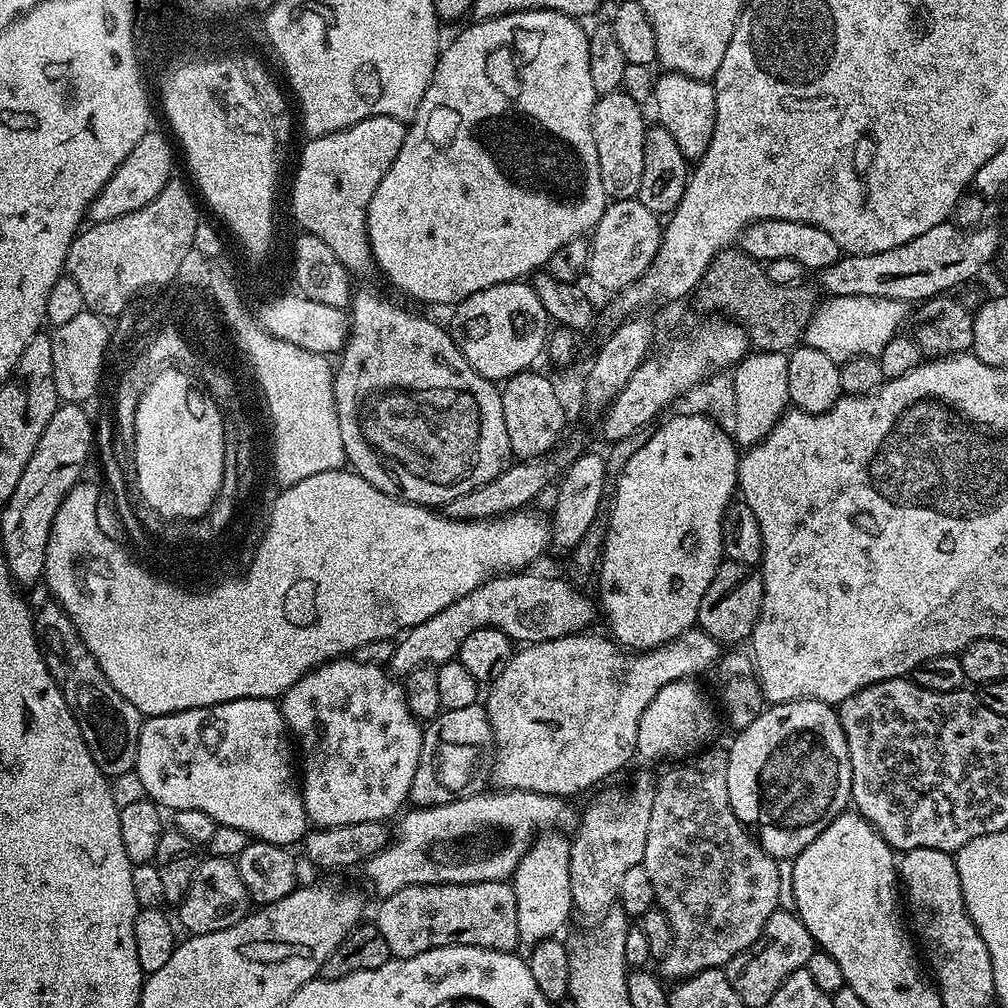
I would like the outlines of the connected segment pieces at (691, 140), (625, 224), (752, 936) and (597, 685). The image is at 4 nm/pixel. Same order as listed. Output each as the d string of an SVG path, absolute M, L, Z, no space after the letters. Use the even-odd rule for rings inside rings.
M664 72L656 76L654 105L659 127L670 130L678 150L690 162L698 162L706 154L716 121L716 90L709 81L695 80L677 72Z
M640 200L611 201L590 233L587 275L592 275L593 282L600 288L619 290L632 284L648 269L650 262L654 262L661 231L661 217L646 210Z
M723 747L711 748L677 763L677 768L657 779L654 806L650 809L650 830L646 830L646 874L650 874L656 904L666 914L672 931L670 950L659 961L658 968L672 982L687 980L708 968L723 969L730 958L758 939L762 926L766 926L766 918L780 908L781 865L765 852L764 845L734 814L726 786L727 751Z
M693 626L688 631L678 634L673 640L667 640L664 644L659 644L653 648L643 650L629 650L621 646L615 639L604 636L588 636L592 634L577 634L558 638L557 640L547 640L541 644L529 644L521 647L513 655L512 660L498 674L498 678L492 681L486 692L488 704L488 725L492 728L492 742L494 745L494 759L490 769L491 779L497 780L499 787L513 792L537 792L549 798L556 796L576 796L579 792L584 792L587 788L595 789L603 785L607 776L612 776L628 759L637 755L636 739L638 738L639 719L642 718L643 711L650 702L654 701L654 696L668 683L678 682L679 680L692 680L699 677L699 672L707 673L712 665L720 659L722 655L722 645L714 638L710 638L705 632L700 631L699 627Z

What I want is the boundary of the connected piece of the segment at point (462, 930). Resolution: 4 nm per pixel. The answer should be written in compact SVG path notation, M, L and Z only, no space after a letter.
M483 880L482 882L474 882L473 884L411 884L405 888L399 888L397 892L383 897L379 902L381 903L380 909L377 910L376 917L374 917L376 929L380 932L382 938L386 938L386 946L390 946L393 957L402 960L422 954L426 950L449 948L455 944L474 946L475 948L492 948L495 952L511 952L520 944L520 939L518 938L518 906L516 905L516 895L511 883L503 880Z

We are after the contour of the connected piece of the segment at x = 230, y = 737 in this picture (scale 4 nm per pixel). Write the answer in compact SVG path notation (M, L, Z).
M275 699L231 700L208 708L191 708L171 716L150 716L140 725L134 776L140 779L147 799L161 809L198 810L217 824L234 826L250 838L271 844L299 845L310 828L298 772L292 769L294 748L286 735L284 715Z

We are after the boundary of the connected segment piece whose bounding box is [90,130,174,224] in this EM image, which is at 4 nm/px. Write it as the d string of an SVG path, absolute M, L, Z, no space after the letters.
M149 130L146 134L142 134L138 146L134 146L134 150L130 150L126 162L122 162L122 166L118 166L118 170L110 178L110 182L106 182L106 186L102 186L102 190L96 196L96 201L92 203L90 209L92 224L122 218L123 215L142 210L148 203L154 202L174 176L172 175L173 141L169 140L156 130Z

